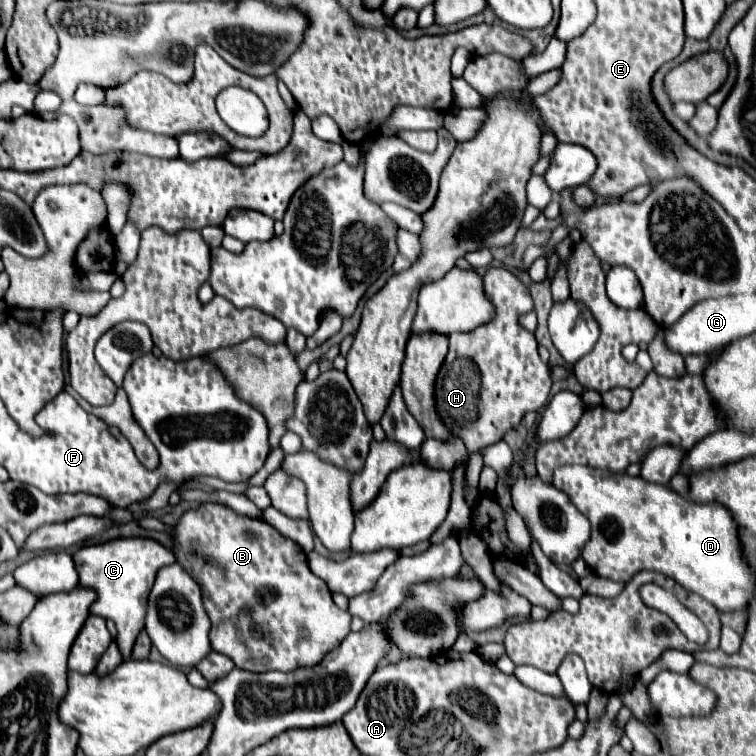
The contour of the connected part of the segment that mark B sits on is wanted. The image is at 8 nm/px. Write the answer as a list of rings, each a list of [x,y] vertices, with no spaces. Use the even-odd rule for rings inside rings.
[[[218,502],[200,504],[196,510],[186,510],[176,526],[166,526],[158,518],[144,518],[144,528],[166,532],[174,540],[174,556],[188,574],[200,584],[204,608],[212,620],[210,642],[216,652],[230,656],[236,668],[252,672],[268,670],[296,670],[302,666],[316,666],[328,652],[332,652],[350,632],[350,614],[340,610],[324,580],[312,574],[304,550],[290,538],[284,538],[276,528],[262,518],[236,514],[230,506]]]

